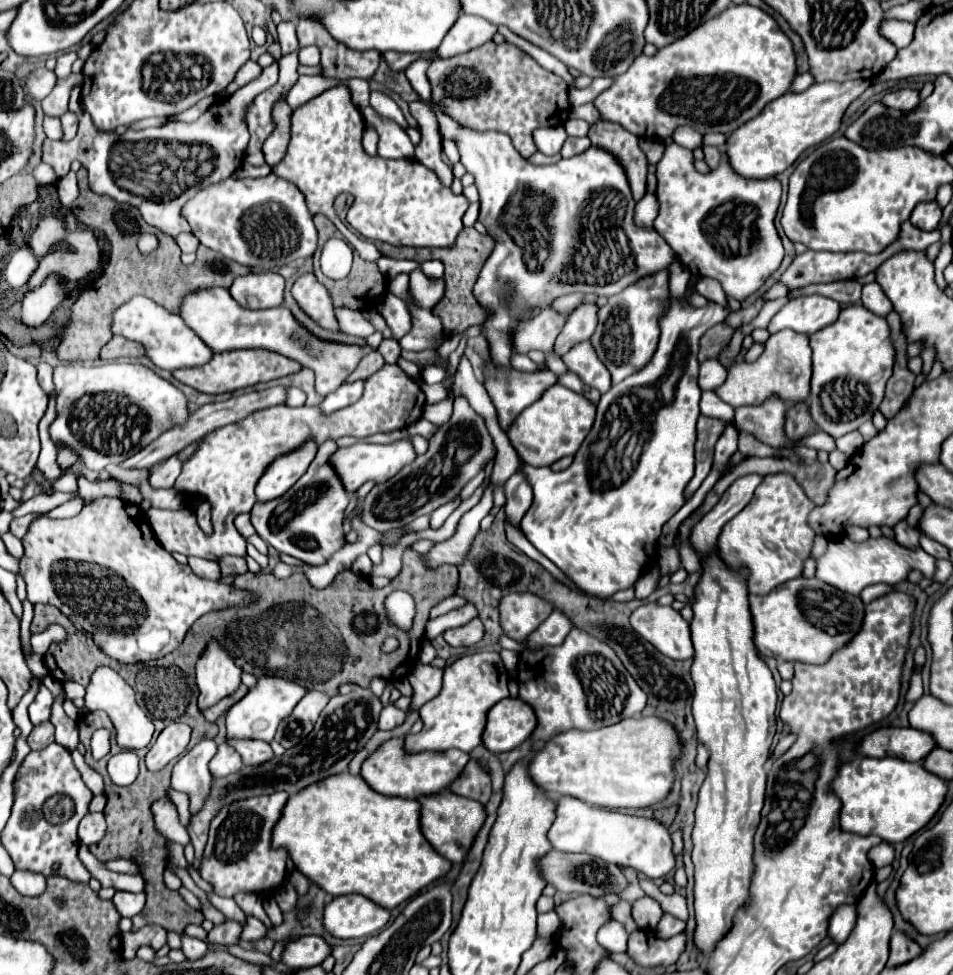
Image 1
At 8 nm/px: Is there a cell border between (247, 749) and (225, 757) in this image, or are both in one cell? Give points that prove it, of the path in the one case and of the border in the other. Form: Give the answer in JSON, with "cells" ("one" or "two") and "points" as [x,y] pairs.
{"cells":"two","points":[[227,742],[230,746],[232,746],[233,749],[237,750],[238,754],[240,754],[243,762],[243,767]]}

